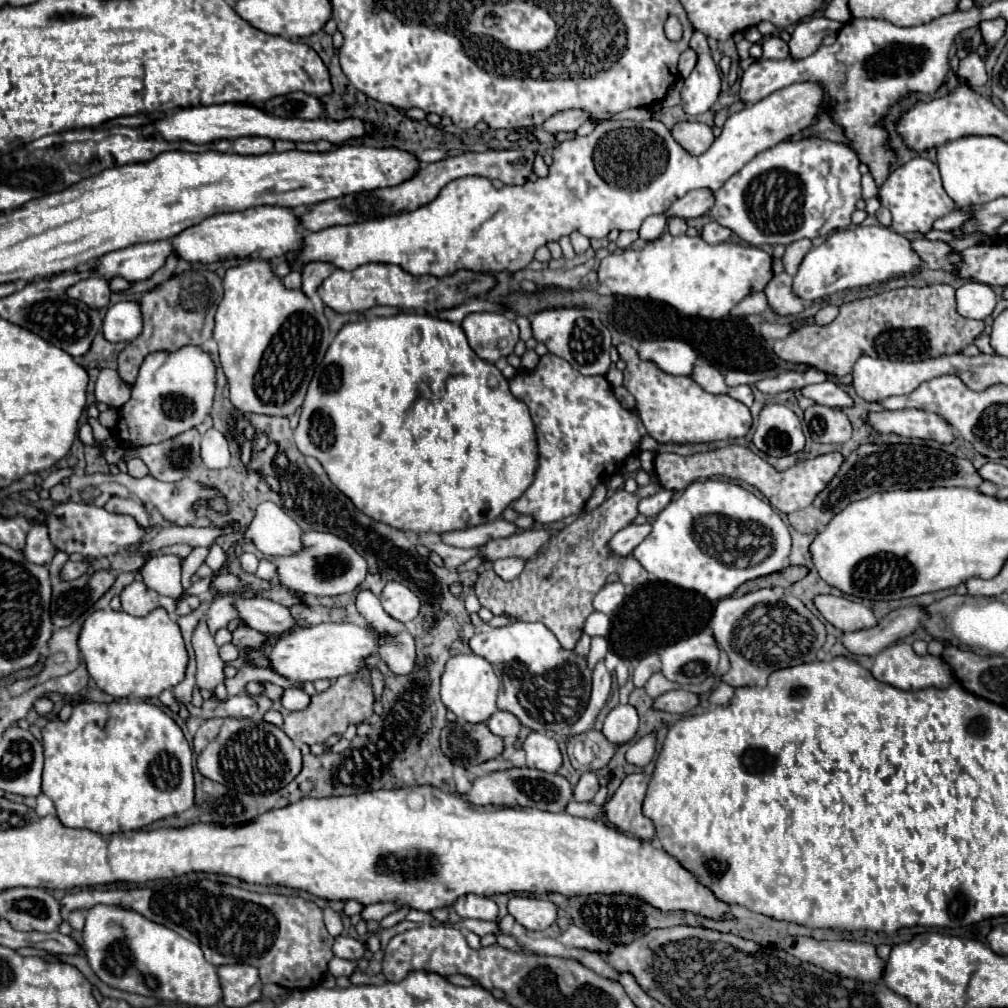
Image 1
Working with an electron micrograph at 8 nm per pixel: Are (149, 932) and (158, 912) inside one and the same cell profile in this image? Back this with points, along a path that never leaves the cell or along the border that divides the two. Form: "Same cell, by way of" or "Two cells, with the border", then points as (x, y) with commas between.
Two cells, with the border (103, 904), (135, 911), (154, 923), (169, 927), (178, 935), (182, 935), (182, 937), (197, 943), (200, 949), (202, 949)

